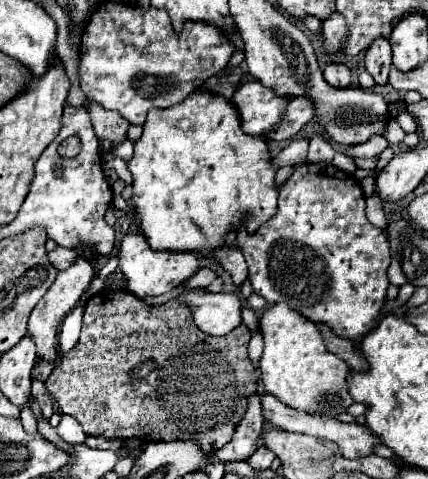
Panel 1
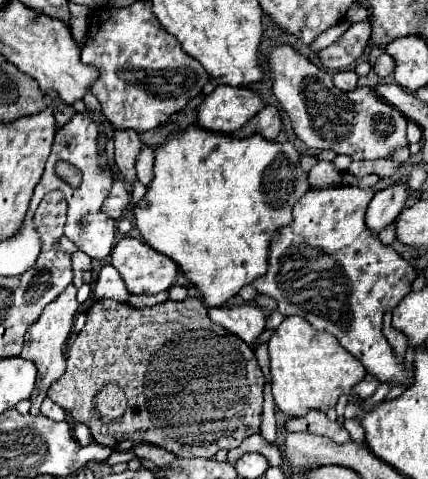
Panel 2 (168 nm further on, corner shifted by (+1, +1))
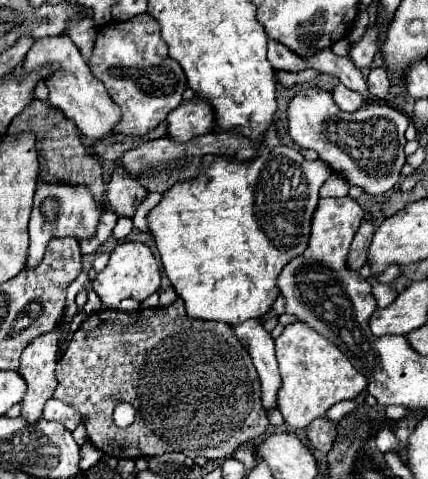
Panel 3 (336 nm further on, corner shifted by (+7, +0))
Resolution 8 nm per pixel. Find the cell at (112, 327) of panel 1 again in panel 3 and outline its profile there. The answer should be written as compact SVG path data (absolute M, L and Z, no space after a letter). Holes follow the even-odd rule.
M181 298L167 308L145 308L133 314L121 310L99 310L89 314L57 362L55 374L59 384L53 398L73 406L83 418L89 440L103 454L115 458L183 452L189 458L205 456L217 460L231 456L245 442L261 440L269 428L261 404L257 370L231 326L187 316ZM119 400L133 404L137 410L137 418L129 428L117 428L113 424L111 416Z

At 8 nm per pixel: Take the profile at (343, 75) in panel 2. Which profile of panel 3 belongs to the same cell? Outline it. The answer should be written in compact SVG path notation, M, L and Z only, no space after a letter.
M337 84L335 90L333 90L333 98L337 102L337 106L345 112L353 112L357 110L361 104L363 104L363 98L359 94L353 94L353 90L349 90L347 86L343 84Z

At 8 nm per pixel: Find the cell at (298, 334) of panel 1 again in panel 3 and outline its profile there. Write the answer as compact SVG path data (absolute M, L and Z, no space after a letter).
M303 322L287 324L283 334L275 340L275 348L281 374L277 408L291 428L307 428L315 418L325 416L333 404L351 400L367 388L367 378L351 366L345 354Z

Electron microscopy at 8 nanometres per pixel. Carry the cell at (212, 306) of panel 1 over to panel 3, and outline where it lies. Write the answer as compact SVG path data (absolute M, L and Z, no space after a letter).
M245 320L231 328L233 328L235 336L241 340L241 344L247 348L249 356L253 358L253 364L261 378L261 390L263 390L261 398L263 398L265 410L275 408L277 386L281 384L281 380L279 380L275 344L273 344L271 334L263 328L263 324L259 320Z

